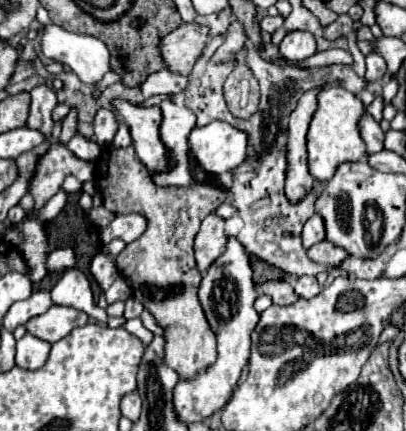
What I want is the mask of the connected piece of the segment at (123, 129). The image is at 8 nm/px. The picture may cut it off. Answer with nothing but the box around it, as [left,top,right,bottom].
[111,125,133,147]

